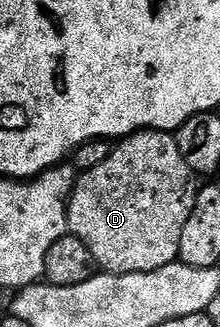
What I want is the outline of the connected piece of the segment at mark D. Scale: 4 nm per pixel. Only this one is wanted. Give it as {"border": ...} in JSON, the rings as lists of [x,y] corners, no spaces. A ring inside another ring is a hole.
{"border":[[[147,128],[145,132],[133,132],[131,136],[123,136],[111,147],[108,158],[104,158],[104,162],[100,162],[100,166],[92,166],[92,170],[81,173],[75,179],[70,202],[66,206],[66,223],[69,235],[80,238],[80,242],[84,242],[84,246],[88,246],[95,265],[103,273],[112,275],[143,274],[144,271],[158,270],[161,267],[168,266],[169,263],[178,260],[180,234],[184,234],[184,225],[188,223],[188,218],[192,218],[192,210],[194,209],[199,189],[199,185],[197,183],[194,184],[194,180],[196,181],[195,172],[190,169],[188,162],[184,162],[184,157],[180,155],[177,135],[169,132],[157,132]]]}

